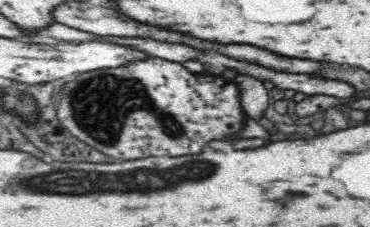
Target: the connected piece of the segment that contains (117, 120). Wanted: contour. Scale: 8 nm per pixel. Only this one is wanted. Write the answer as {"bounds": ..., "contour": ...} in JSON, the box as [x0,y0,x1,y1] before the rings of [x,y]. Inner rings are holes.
{"bounds":[55,57,247,161],"contour":[[[157,57],[153,61],[133,61],[121,69],[97,69],[91,73],[73,75],[65,83],[67,85],[63,87],[63,97],[55,111],[63,127],[67,127],[73,137],[119,161],[145,159],[151,155],[179,157],[201,153],[209,141],[223,139],[225,135],[235,135],[247,117],[241,103],[243,93],[239,93],[239,85],[225,81],[223,77],[195,75],[181,63],[163,61]]]}

